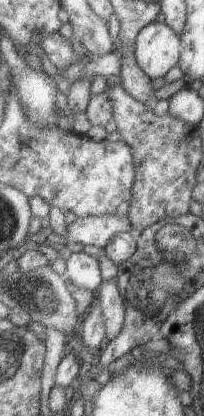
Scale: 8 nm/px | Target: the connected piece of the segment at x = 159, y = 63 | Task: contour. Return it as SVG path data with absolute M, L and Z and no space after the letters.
M150 22L134 40L134 57L142 73L152 81L179 63L181 43L165 23Z

